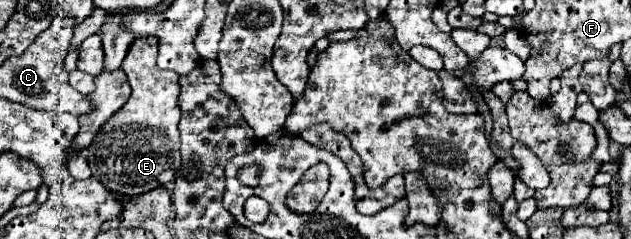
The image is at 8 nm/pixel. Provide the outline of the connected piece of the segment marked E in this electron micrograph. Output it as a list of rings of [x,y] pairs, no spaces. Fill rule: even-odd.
[[[155,36],[133,40],[121,68],[133,92],[123,104],[123,108],[119,108],[101,126],[91,146],[85,150],[85,158],[89,162],[93,178],[97,178],[107,190],[135,196],[149,192],[161,184],[167,184],[169,180],[173,180],[179,168],[179,76],[173,74],[173,70],[157,68]],[[133,124],[139,124],[143,128],[125,128]]]

